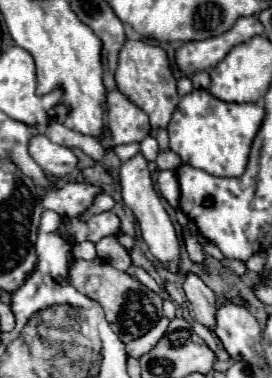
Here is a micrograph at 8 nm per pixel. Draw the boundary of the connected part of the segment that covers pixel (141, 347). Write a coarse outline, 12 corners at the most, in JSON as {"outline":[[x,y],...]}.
{"outline":[[162,317],[152,331],[126,345],[136,359],[160,341],[170,319]]}

